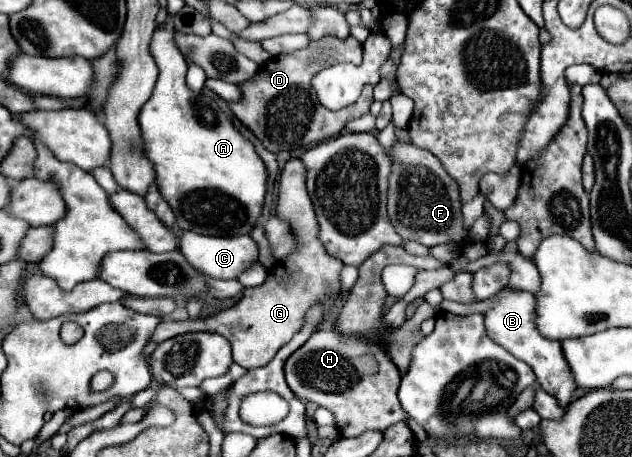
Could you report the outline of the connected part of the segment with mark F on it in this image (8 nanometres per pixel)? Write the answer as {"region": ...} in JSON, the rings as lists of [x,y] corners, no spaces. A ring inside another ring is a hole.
{"region":[[[397,143],[389,149],[393,159],[393,171],[389,177],[389,217],[395,231],[407,241],[413,239],[425,247],[443,243],[467,243],[469,233],[461,215],[461,197],[457,181],[445,171],[441,161],[425,149],[413,147],[413,143]]]}

